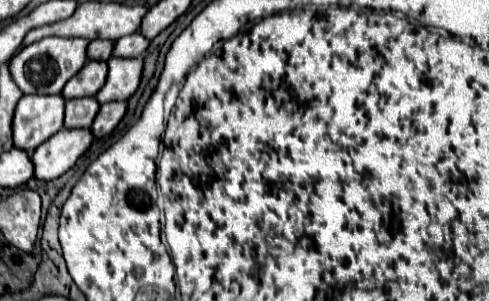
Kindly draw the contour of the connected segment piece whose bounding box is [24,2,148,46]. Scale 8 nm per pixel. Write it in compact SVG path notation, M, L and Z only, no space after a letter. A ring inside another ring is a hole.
M84 2L76 8L76 12L60 22L48 24L48 26L40 26L36 30L30 30L24 38L24 46L38 42L46 36L60 36L60 38L86 38L86 40L120 40L122 36L134 34L140 28L140 20L142 16L148 12L146 6L124 6L124 4L116 4L116 2Z

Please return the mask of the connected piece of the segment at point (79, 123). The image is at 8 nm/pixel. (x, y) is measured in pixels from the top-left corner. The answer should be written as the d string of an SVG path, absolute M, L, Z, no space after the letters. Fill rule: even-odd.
M76 98L66 102L64 128L90 128L100 104L96 98Z

